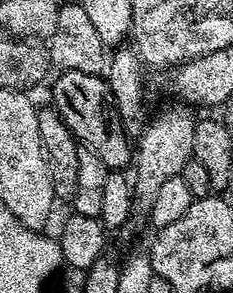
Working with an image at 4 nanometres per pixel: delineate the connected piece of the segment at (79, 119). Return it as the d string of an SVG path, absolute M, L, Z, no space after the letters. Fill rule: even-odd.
M69 69L63 70L59 76L52 85L51 108L56 110L56 114L75 135L77 142L94 151L94 155L98 155L98 159L102 159L102 163L106 163L110 171L127 170L127 165L129 168L134 161L134 145L128 132L122 127L116 100L107 80L94 73Z

